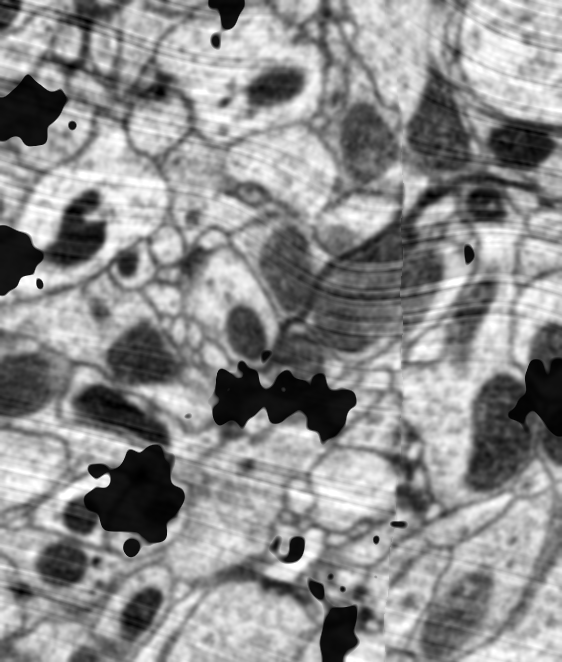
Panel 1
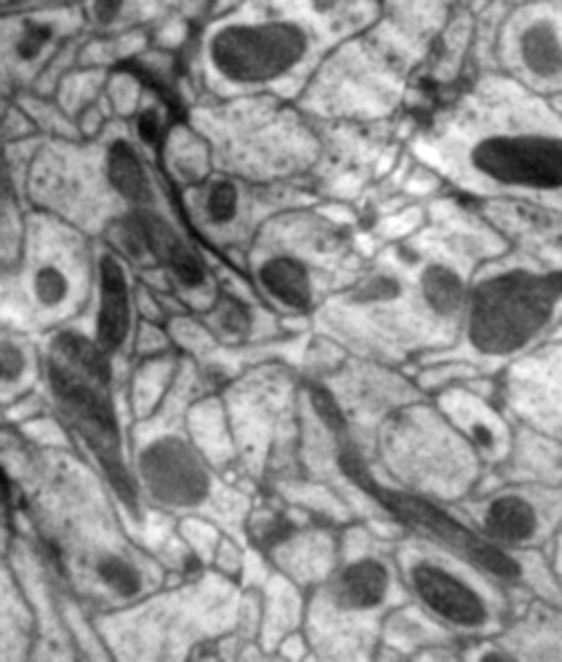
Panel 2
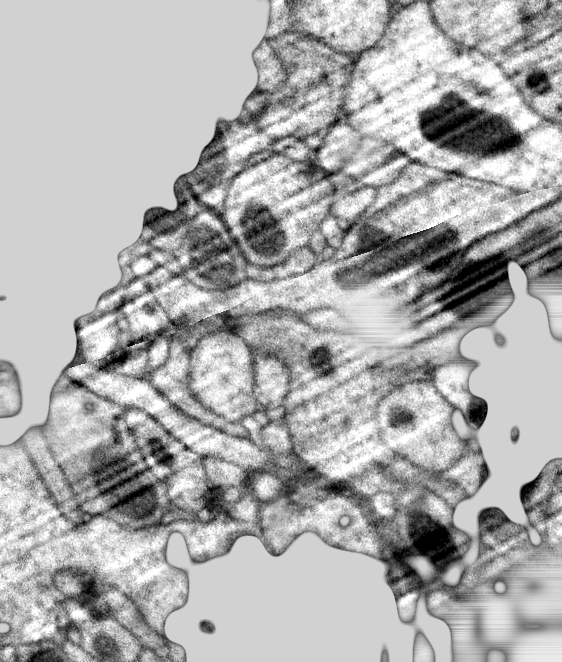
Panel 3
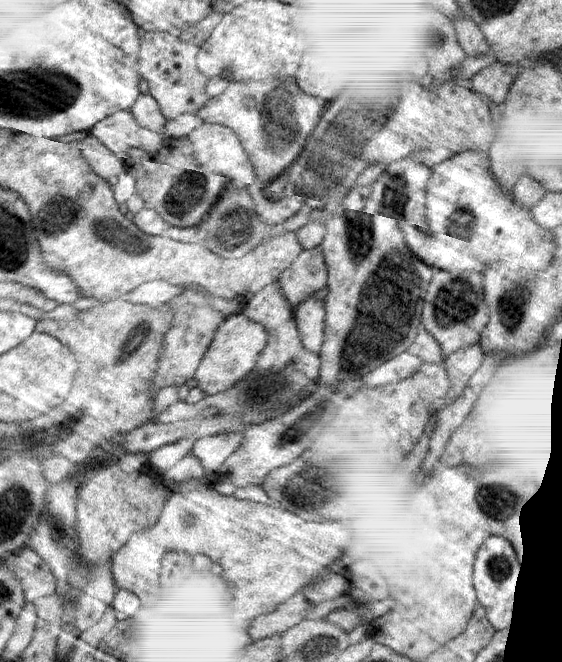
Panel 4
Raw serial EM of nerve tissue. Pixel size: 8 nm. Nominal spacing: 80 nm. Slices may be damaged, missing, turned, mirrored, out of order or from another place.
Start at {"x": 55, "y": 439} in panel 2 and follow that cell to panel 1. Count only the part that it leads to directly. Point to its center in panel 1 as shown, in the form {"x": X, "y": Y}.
{"x": 460, "y": 524}

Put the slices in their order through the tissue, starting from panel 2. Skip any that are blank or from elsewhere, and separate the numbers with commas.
2, 4, 3, 1

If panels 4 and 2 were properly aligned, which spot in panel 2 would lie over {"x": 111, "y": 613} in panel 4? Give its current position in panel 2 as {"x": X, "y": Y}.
{"x": 306, "y": 657}

